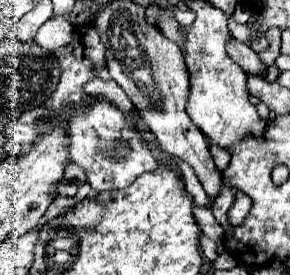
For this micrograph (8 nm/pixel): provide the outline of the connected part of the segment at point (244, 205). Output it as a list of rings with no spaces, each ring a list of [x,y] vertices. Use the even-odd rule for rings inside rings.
[[[239,194],[237,198],[235,198],[235,204],[231,206],[231,210],[229,210],[229,220],[233,222],[233,224],[241,224],[243,220],[245,220],[245,216],[249,214],[249,210],[251,210],[251,198],[249,196],[245,196],[245,194]]]

